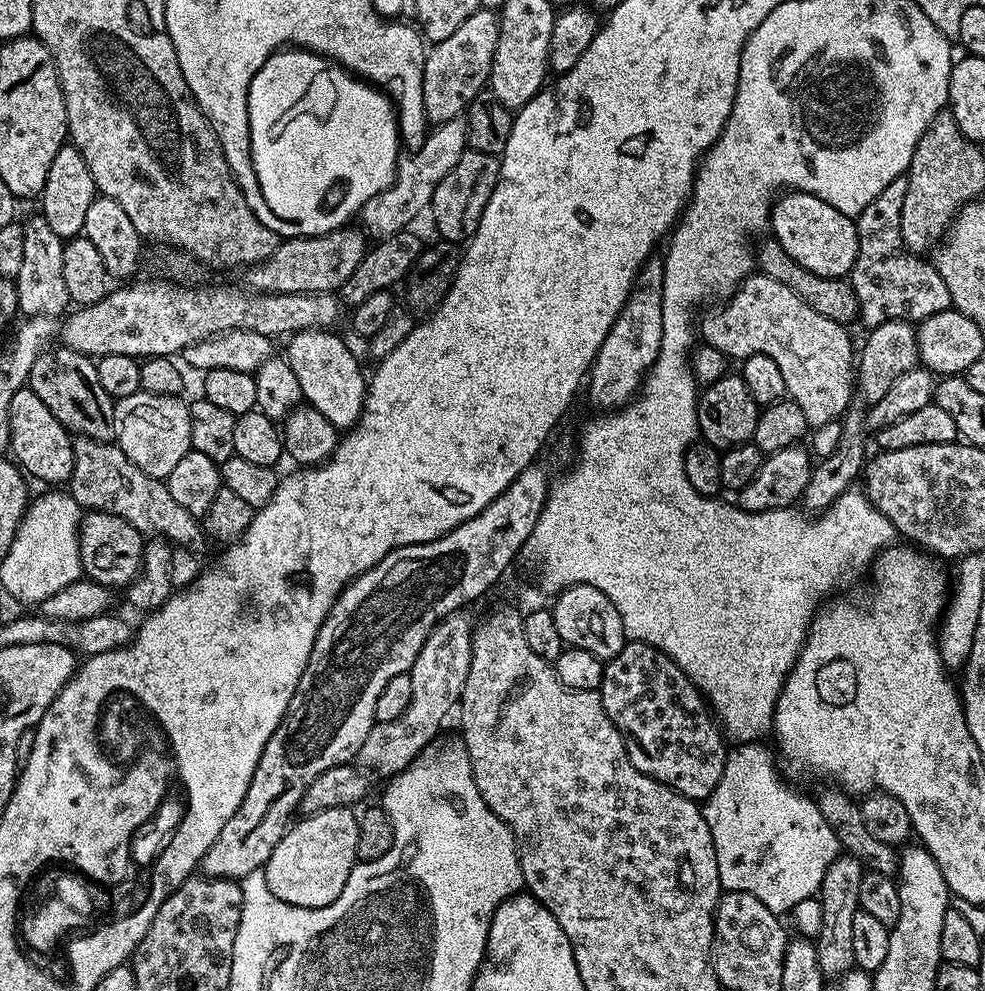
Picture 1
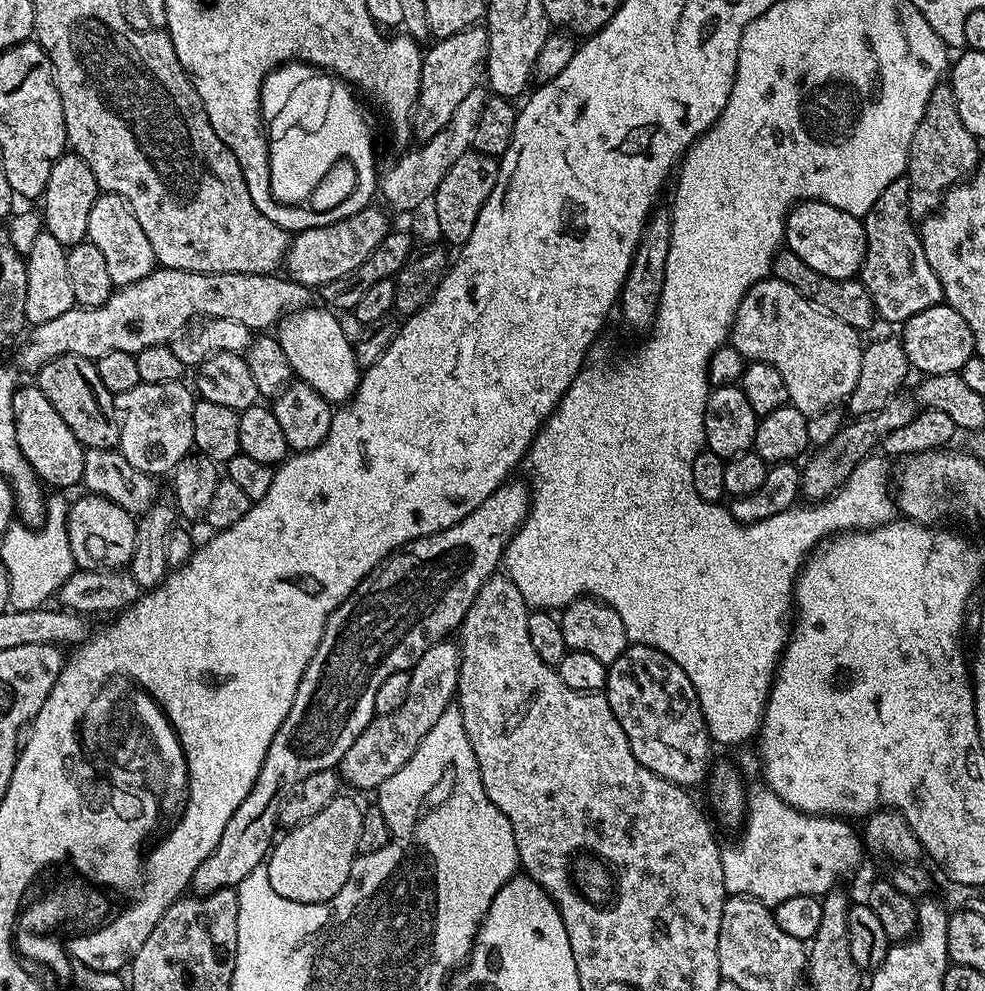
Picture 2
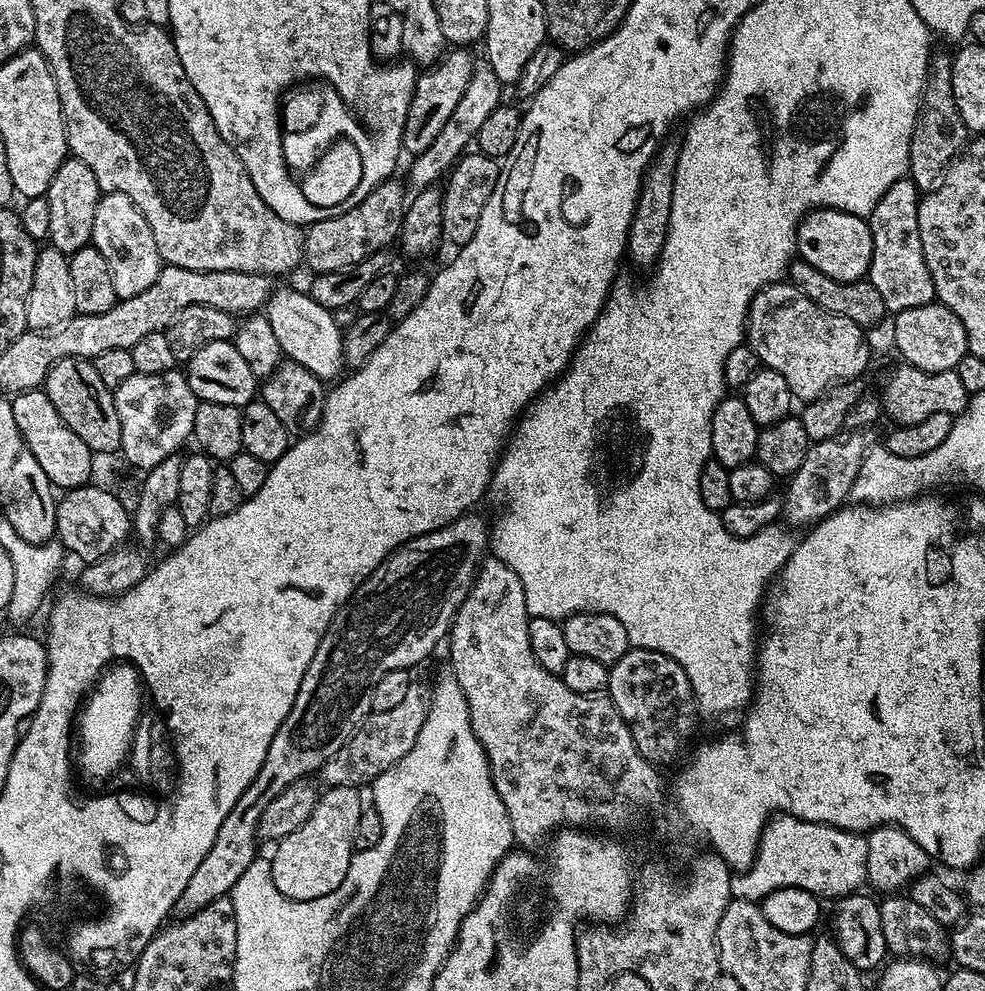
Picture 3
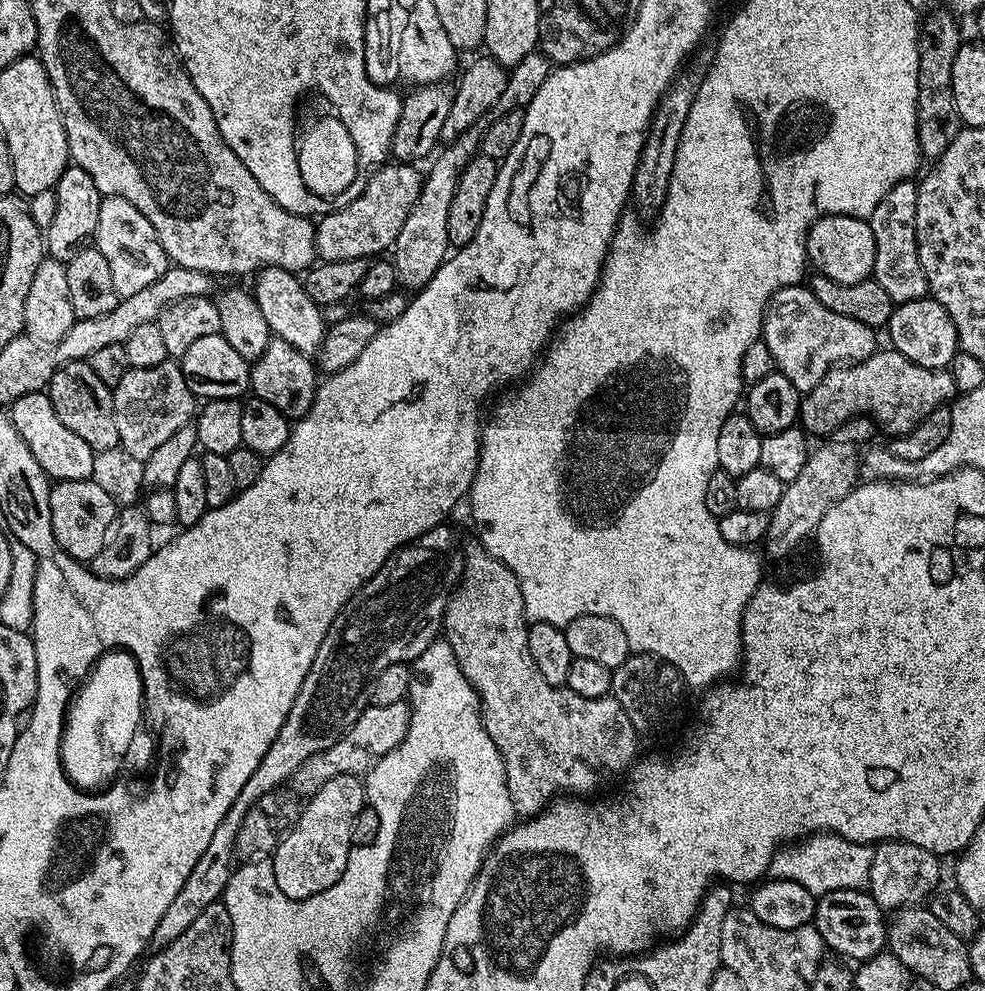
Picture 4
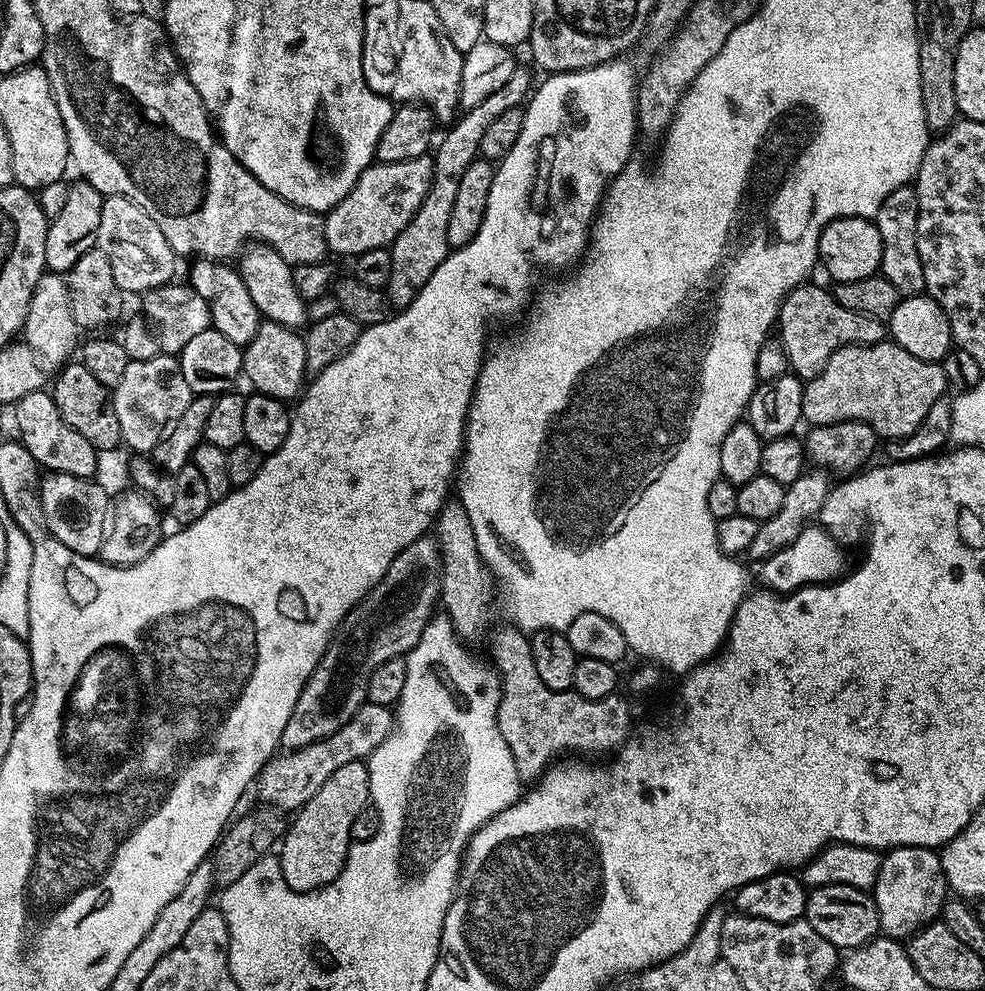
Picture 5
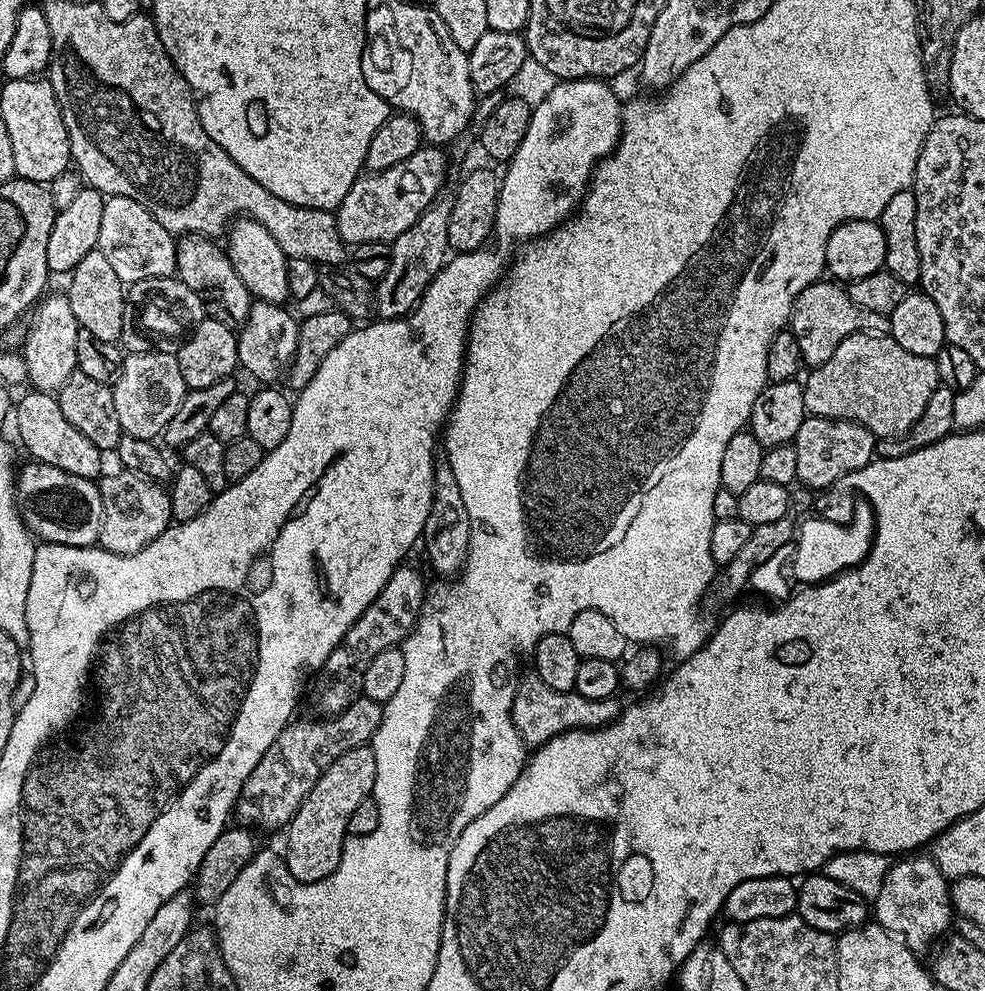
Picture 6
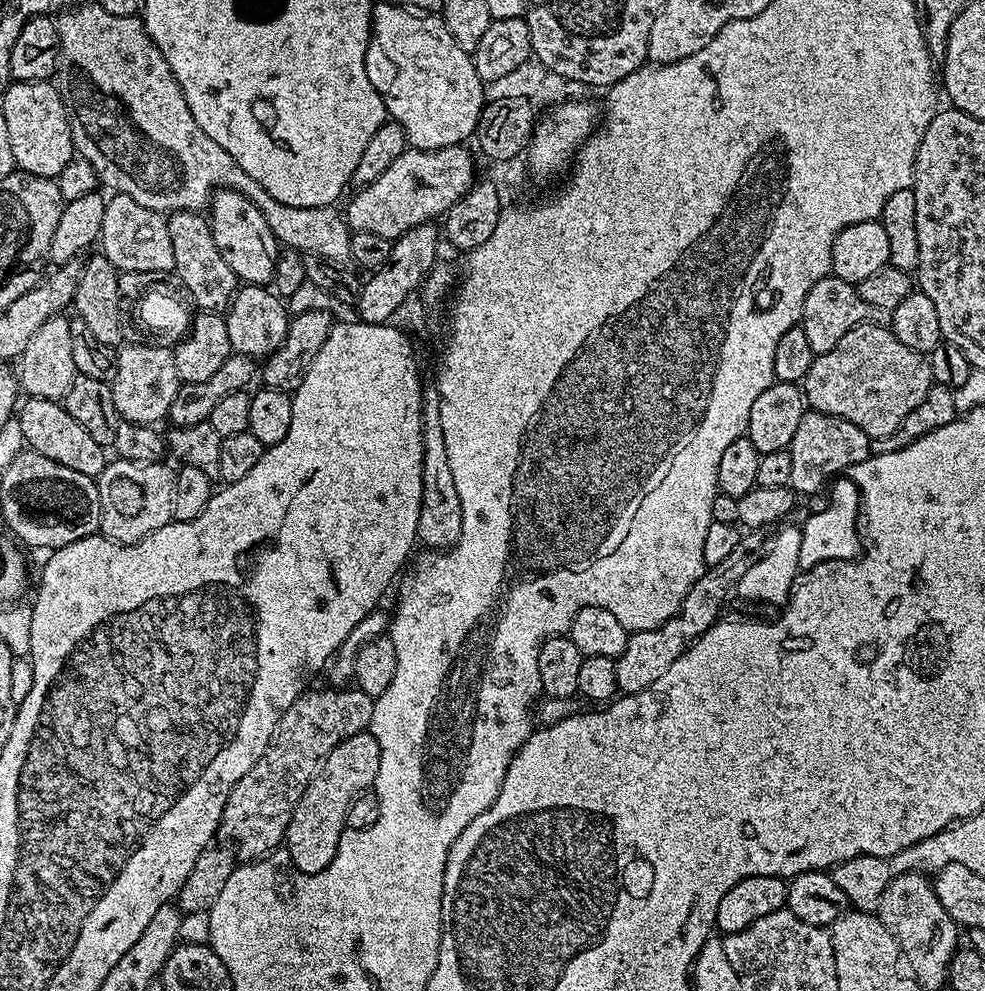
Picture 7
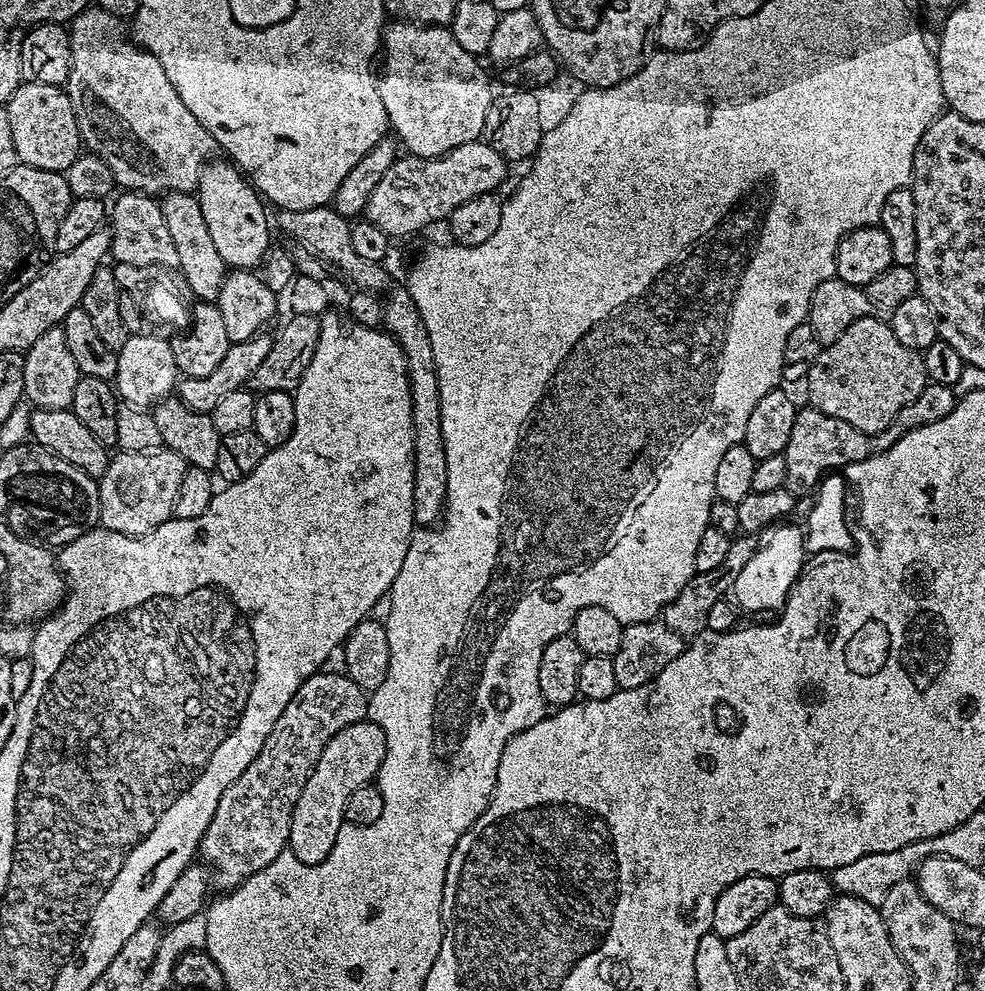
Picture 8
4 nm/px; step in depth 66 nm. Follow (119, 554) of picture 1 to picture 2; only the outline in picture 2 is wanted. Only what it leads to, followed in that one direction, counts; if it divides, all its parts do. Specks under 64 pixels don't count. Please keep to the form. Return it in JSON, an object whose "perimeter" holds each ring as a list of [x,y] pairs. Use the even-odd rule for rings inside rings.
{"perimeter":[[[83,494],[68,505],[66,530],[70,550],[80,570],[124,570],[134,554],[137,517],[101,496]]]}

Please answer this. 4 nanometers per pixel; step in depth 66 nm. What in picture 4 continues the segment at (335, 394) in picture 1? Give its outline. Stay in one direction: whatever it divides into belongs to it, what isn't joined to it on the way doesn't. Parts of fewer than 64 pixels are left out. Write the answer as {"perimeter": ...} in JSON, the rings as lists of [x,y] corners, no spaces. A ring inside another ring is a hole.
{"perimeter":[[[261,268],[255,273],[254,280],[254,295],[273,337],[290,342],[290,346],[294,346],[299,352],[315,354],[320,349],[326,323],[321,305],[315,304],[306,294],[301,277],[281,268]]]}

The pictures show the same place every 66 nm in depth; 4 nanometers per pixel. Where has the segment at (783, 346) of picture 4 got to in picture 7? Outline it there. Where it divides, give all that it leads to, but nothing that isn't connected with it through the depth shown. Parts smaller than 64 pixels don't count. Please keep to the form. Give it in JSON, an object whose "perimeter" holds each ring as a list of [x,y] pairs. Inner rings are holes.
{"perimeter":[[[834,275],[823,276],[814,286],[810,286],[810,294],[806,294],[806,302],[802,306],[799,327],[806,330],[806,339],[810,342],[810,350],[824,353],[838,345],[850,330],[862,323],[877,324],[887,328],[892,322],[890,310],[878,310],[870,306],[870,302],[862,299],[855,284],[846,282]]]}

